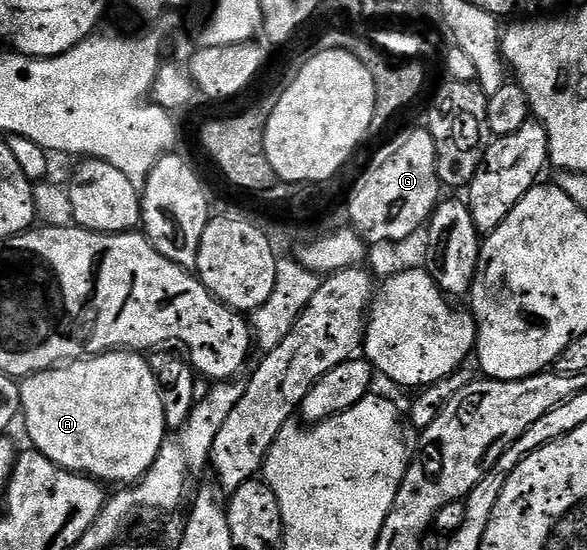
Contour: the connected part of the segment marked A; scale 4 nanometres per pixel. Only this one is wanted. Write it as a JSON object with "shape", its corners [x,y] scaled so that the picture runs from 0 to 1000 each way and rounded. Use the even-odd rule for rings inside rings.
{"shape":[[[218,633],[189,636],[177,644],[160,644],[143,651],[119,656],[87,673],[65,673],[60,680],[51,680],[48,687],[34,696],[36,705],[36,753],[39,767],[43,760],[43,782],[49,787],[55,816],[66,820],[80,836],[87,836],[95,847],[106,847],[111,855],[121,855],[128,862],[143,862],[155,869],[164,869],[174,878],[206,876],[199,880],[232,880],[240,875],[242,865],[264,844],[271,829],[274,811],[284,795],[284,769],[278,756],[278,727],[274,709],[267,702],[267,685],[261,680],[261,667],[252,656],[247,658],[239,642]]]}

